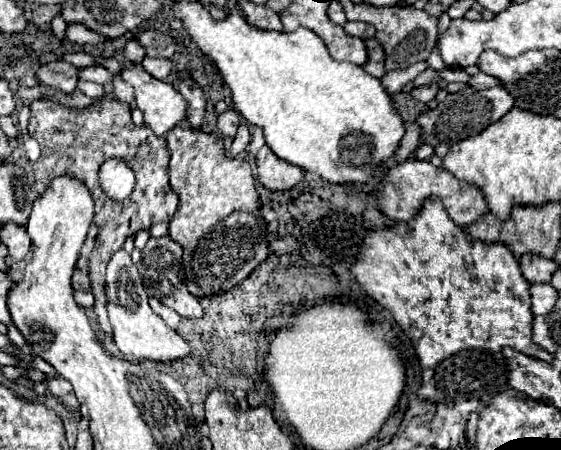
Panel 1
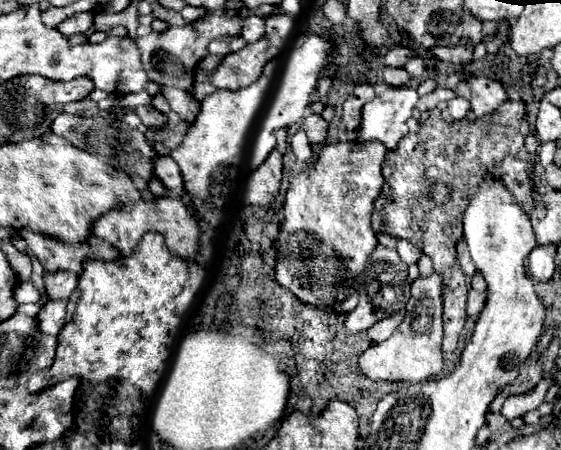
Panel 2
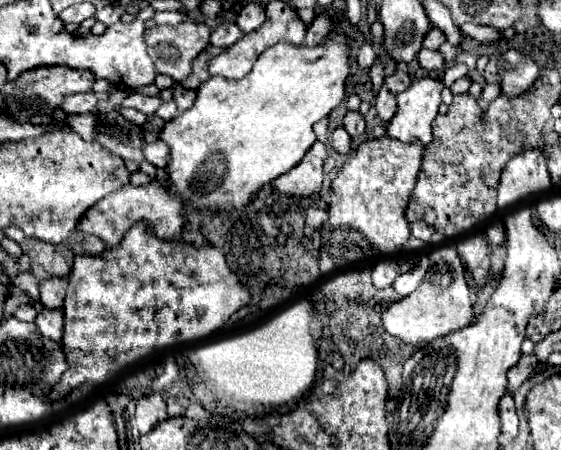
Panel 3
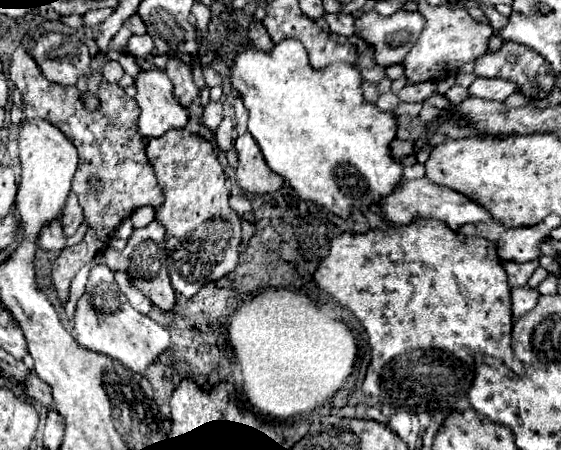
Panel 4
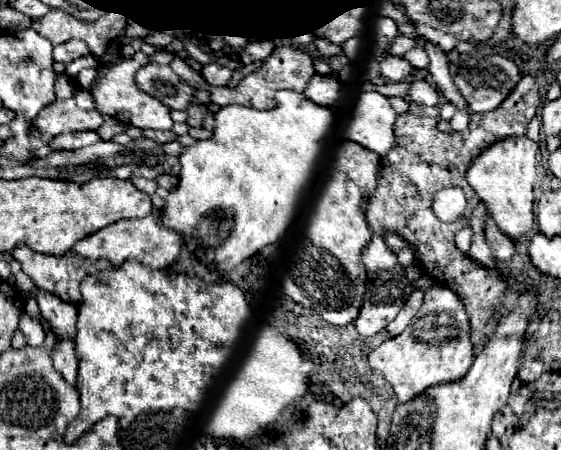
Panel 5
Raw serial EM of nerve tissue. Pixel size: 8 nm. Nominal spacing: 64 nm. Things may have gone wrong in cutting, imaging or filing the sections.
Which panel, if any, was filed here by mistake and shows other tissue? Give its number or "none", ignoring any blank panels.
none

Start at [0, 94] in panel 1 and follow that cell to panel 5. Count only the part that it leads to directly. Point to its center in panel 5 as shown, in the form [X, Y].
[556, 115]

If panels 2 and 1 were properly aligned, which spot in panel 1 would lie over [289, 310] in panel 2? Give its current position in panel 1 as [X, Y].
[259, 293]

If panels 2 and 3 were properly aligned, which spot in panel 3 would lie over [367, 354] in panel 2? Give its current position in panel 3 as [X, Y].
[393, 308]

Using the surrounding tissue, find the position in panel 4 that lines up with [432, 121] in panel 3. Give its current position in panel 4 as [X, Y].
[139, 105]

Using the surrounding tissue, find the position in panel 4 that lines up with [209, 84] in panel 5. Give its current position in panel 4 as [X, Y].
[355, 36]

